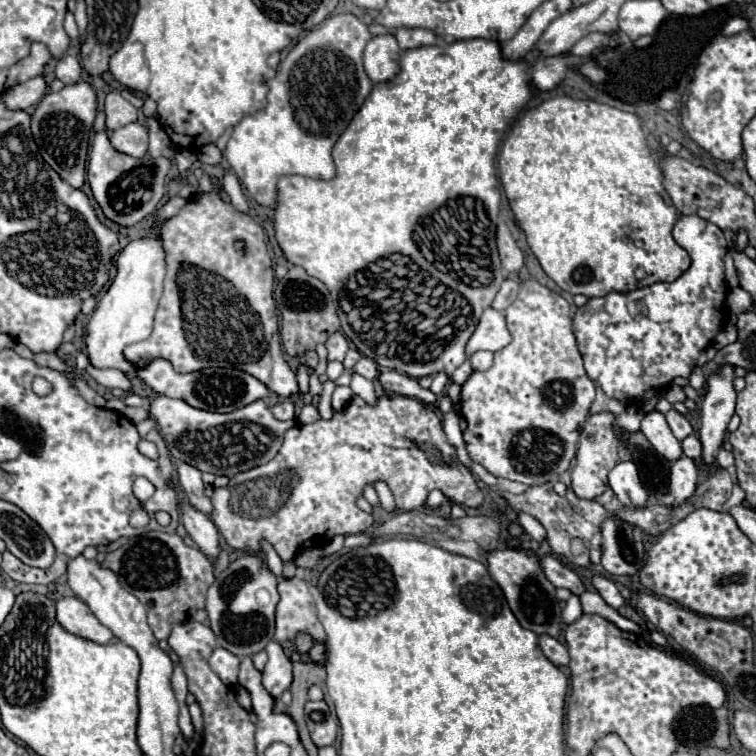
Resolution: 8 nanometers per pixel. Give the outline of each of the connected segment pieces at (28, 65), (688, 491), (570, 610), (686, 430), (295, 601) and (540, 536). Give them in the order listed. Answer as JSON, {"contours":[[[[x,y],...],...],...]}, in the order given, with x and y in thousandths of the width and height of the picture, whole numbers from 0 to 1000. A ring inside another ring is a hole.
{"contours":[[[[54,56],[49,58],[41,58],[41,69],[36,77],[30,77],[28,82],[22,82],[15,93],[12,93],[12,101],[9,101],[9,108],[7,108],[7,116],[15,116],[25,108],[33,108],[33,106],[41,106],[44,101],[52,101],[57,98],[62,82],[67,79],[67,71],[65,71],[65,63]]],[[[903,603],[888,614],[885,624],[885,653],[890,656],[890,672],[909,664],[922,643],[922,616],[914,606]]],[[[755,788],[755,791],[750,794],[747,807],[745,807],[745,823],[747,823],[747,825],[758,825],[769,812],[771,812],[771,807],[769,807],[766,791],[763,791],[763,788]]],[[[885,542],[880,548],[880,553],[882,553],[882,558],[885,558],[885,563],[888,563],[888,569],[890,569],[896,582],[906,582],[917,571],[911,556],[906,550],[901,550],[896,542]]],[[[393,762],[388,765],[374,765],[366,772],[369,780],[369,799],[366,799],[366,810],[364,810],[364,849],[369,849],[377,860],[377,868],[385,876],[417,876],[417,878],[430,878],[433,870],[433,849],[430,849],[430,833],[425,828],[425,823],[419,820],[417,812],[417,796],[411,788],[411,772],[406,767],[398,767]],[[396,836],[406,836],[414,844],[414,854],[406,865],[393,862],[390,857],[390,844]]],[[[684,677],[684,688],[689,690],[689,696],[694,698],[694,704],[710,714],[710,717],[718,717],[721,714],[721,698],[702,683],[702,680],[694,680],[694,677]]]]}

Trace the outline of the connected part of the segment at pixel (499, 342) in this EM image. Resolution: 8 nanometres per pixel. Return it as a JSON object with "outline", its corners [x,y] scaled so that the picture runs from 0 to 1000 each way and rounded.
{"outline":[[[644,407],[623,444],[623,450],[618,452],[618,468],[623,471],[631,463],[649,463],[657,466],[663,460],[668,460],[676,452],[676,442],[668,426],[668,415],[652,407]]]}

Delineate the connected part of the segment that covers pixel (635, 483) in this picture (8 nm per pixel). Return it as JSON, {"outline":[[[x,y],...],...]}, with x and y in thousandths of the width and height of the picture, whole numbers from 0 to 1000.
{"outline":[[[821,611],[806,624],[806,643],[824,669],[848,672],[858,661],[858,651],[845,635],[845,624],[837,611]]]}

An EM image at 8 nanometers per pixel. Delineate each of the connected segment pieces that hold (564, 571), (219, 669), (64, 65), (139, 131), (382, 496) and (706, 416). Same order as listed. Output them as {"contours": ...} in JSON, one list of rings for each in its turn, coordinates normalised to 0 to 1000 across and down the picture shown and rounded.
{"contours":[[[[716,735],[716,751],[718,751],[724,767],[734,778],[753,778],[763,788],[769,783],[774,783],[774,775],[769,772],[766,762],[755,751],[750,751],[747,746],[742,746],[737,738],[731,738],[731,735]]],[[[287,857],[282,860],[276,878],[282,884],[282,889],[303,907],[311,910],[313,907],[313,889],[316,889],[316,870],[311,865],[306,865],[298,857]]],[[[83,74],[73,87],[73,101],[83,111],[99,111],[107,106],[107,85],[102,74]]],[[[181,161],[168,164],[168,167],[147,175],[144,188],[160,204],[168,204],[176,209],[189,209],[194,204],[194,169]]],[[[496,638],[496,648],[499,648],[499,656],[504,661],[504,669],[512,675],[512,677],[522,677],[525,669],[522,669],[522,661],[520,661],[520,653],[517,648],[512,646],[509,638]]],[[[954,484],[951,495],[935,503],[935,521],[927,534],[927,566],[925,579],[930,587],[930,614],[946,614],[948,598],[959,582],[962,561],[972,548],[972,516],[970,487]]]]}

